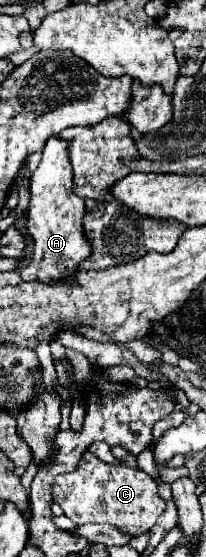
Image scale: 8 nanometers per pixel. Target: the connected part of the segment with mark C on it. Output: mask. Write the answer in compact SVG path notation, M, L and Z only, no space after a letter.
M86 451L74 473L54 477L52 499L64 509L64 515L74 523L110 523L130 537L138 537L150 527L164 511L164 499L156 493L156 481L142 469L126 465L110 465Z

